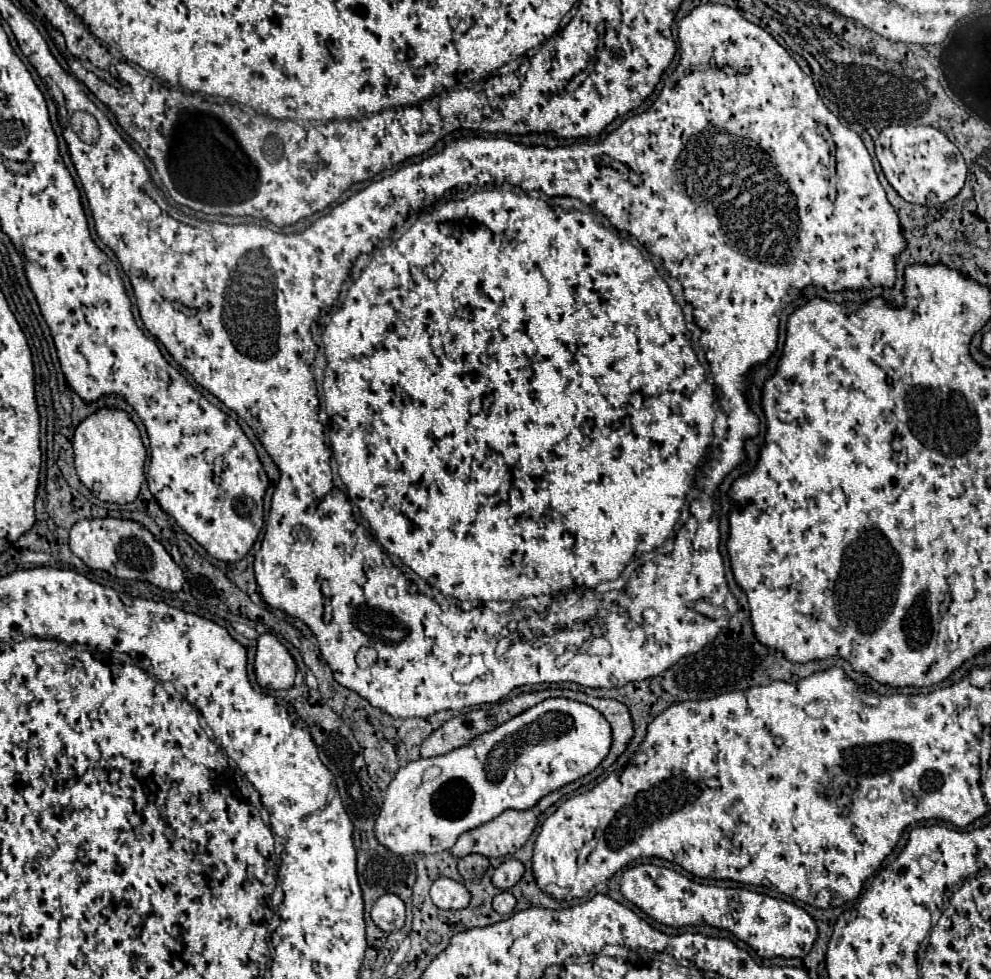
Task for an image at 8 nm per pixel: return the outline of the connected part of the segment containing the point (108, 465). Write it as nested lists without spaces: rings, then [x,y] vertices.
[[[110,408],[96,410],[76,426],[72,444],[78,478],[86,484],[88,490],[92,490],[102,502],[126,504],[136,500],[144,480],[146,448],[128,412]]]

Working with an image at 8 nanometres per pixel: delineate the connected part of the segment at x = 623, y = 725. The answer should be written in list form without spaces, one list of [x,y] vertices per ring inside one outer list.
[[[564,690],[562,696],[572,696],[574,700],[578,702],[584,702],[592,708],[596,708],[610,724],[612,728],[612,746],[610,746],[610,754],[606,756],[606,760],[602,762],[602,772],[624,752],[626,744],[630,742],[634,730],[632,730],[632,718],[630,718],[630,712],[624,704],[620,704],[618,700],[604,700],[604,698],[592,698],[584,692],[570,692],[570,690]]]

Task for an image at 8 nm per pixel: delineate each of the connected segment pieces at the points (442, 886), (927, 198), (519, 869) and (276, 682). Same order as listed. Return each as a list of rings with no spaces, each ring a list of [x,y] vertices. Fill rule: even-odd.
[[[438,878],[432,884],[430,896],[432,896],[432,902],[442,910],[466,908],[472,898],[470,892],[466,890],[466,886],[462,882],[452,880],[452,878]]]
[[[892,124],[880,132],[874,144],[888,182],[906,202],[938,206],[952,200],[964,186],[968,168],[962,152],[932,126]]]
[[[512,858],[512,860],[502,862],[496,868],[496,872],[492,876],[492,884],[500,890],[510,890],[522,876],[524,876],[524,864],[520,860]]]
[[[270,632],[258,638],[256,650],[256,680],[262,688],[292,688],[296,662],[288,648]]]

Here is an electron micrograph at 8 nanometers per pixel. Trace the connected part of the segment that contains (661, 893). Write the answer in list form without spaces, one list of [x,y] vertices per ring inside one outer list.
[[[638,864],[628,868],[620,878],[620,890],[632,904],[636,904],[642,912],[646,912],[660,924],[710,924],[716,928],[724,928],[740,940],[748,942],[762,958],[806,956],[818,936],[812,916],[792,902],[750,892],[744,888],[698,884],[674,870],[658,868],[654,864]]]

